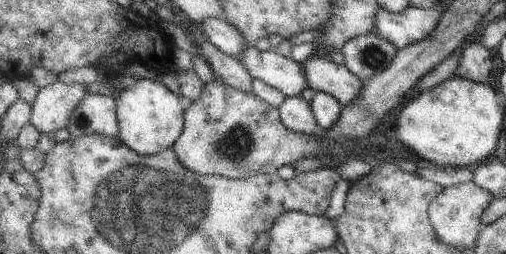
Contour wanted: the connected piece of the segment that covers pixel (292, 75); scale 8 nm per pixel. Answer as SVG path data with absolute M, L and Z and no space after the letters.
M248 43L239 60L253 79L262 79L287 97L300 96L302 91L309 87L302 64L292 58L283 57L274 48L261 52Z

